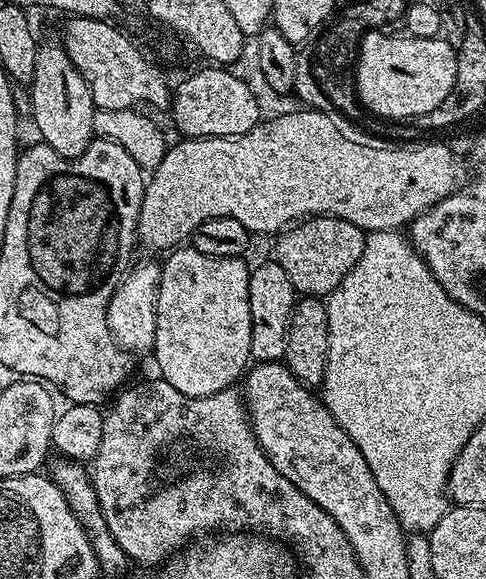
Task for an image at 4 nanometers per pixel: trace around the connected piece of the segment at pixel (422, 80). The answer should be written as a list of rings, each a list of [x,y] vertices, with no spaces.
[[[369,30],[358,49],[358,101],[383,120],[417,120],[439,106],[456,84],[456,47],[435,38],[411,38]]]

